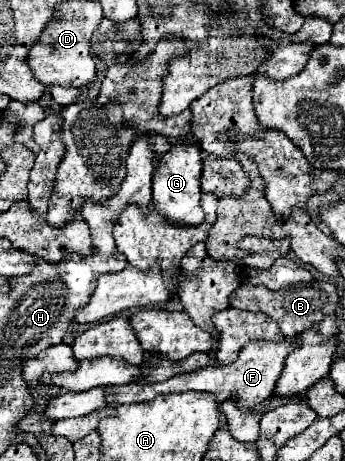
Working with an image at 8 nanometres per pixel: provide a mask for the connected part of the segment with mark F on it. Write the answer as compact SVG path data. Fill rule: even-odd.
M286 338L282 342L264 342L264 340L250 340L238 354L238 360L232 364L216 364L216 366L206 366L200 368L198 372L188 372L188 374L178 374L172 376L170 380L164 382L156 382L156 384L122 384L122 386L108 386L108 406L116 406L116 404L134 404L134 402L146 402L152 400L160 394L168 394L168 392L210 392L216 394L218 402L224 402L226 398L230 398L232 394L236 394L238 398L238 406L240 408L256 408L260 406L264 400L268 400L274 392L276 380L282 376L282 368L286 362L286 356L290 352L294 352L300 346L300 338Z

